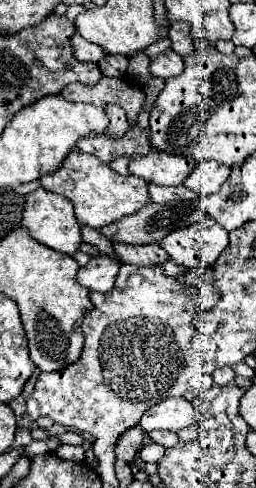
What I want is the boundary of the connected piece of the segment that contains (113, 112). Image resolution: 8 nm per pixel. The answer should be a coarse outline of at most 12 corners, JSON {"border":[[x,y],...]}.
{"border":[[107,104],[109,136],[125,136],[129,122],[119,104]]}

